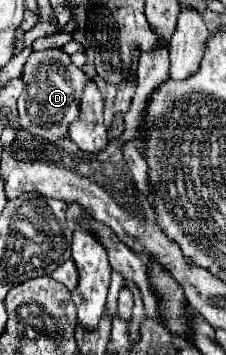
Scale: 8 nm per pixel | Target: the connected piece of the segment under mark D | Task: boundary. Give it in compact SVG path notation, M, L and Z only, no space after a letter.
M61 49L33 51L23 69L25 89L17 101L21 129L49 143L61 137L67 137L67 125L77 119L81 89L85 81L87 81L87 75L79 67L71 65L69 55L65 55Z

